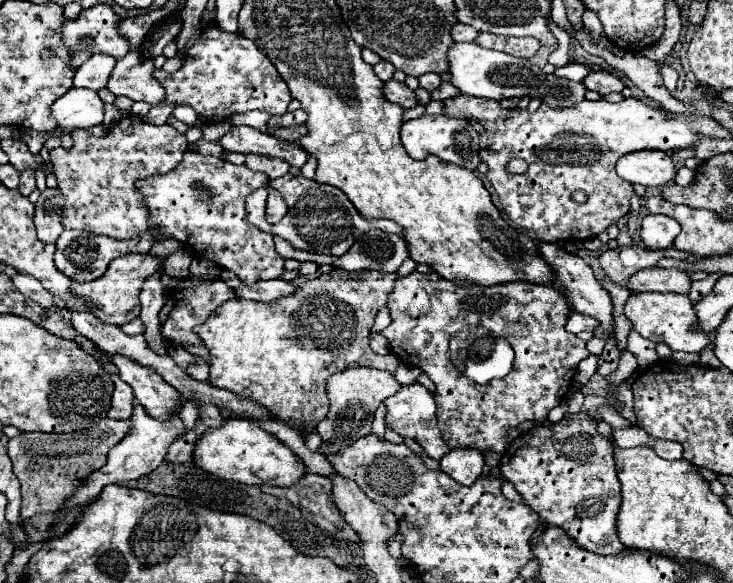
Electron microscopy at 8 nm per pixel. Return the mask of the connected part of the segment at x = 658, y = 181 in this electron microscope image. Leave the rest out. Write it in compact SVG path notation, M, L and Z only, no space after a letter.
M640 150L626 154L616 164L618 176L630 184L664 186L674 180L676 168L662 150Z

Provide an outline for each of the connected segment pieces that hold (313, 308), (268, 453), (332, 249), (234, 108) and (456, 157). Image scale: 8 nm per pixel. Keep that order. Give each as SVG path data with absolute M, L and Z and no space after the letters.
M334 270L326 276L300 282L292 296L284 296L272 302L252 302L252 300L228 300L218 306L204 324L196 326L194 332L200 336L208 348L208 364L212 386L234 392L240 398L254 400L260 404L268 416L284 422L286 426L298 430L302 436L314 432L316 424L324 420L328 412L326 396L326 378L344 370L348 364L358 362L360 366L394 372L398 368L398 358L394 354L380 356L374 354L368 346L370 328L378 310L386 304L388 292L394 288L398 274L364 270L364 272L346 272Z
M246 418L226 420L220 428L208 428L200 440L196 440L196 452L192 454L196 468L206 470L218 478L234 480L242 484L270 484L292 486L304 476L304 464L300 458L280 440L264 432L256 422Z
M290 174L270 180L269 185L284 196L290 210L278 224L270 226L270 224L262 222L256 228L264 230L272 236L280 236L280 238L288 240L298 250L330 254L330 256L344 256L350 250L350 246L356 242L356 238L360 238L364 232L368 232L372 228L402 234L402 228L392 220L366 220L364 216L360 216L360 212L352 206L352 202L346 198L346 194L334 186L320 184L320 182L308 180L304 176L290 176Z
M210 26L202 32L196 44L186 52L184 66L178 72L164 72L154 68L152 76L166 90L164 104L192 106L202 122L222 122L232 114L248 110L264 110L274 116L287 112L292 96L274 64L256 48L256 44L240 34L222 32Z
M420 116L416 120L404 122L402 130L400 130L400 138L402 144L406 148L406 152L414 158L414 160L424 160L426 156L438 156L444 162L452 162L458 166L464 166L468 170L476 170L480 164L480 156L478 156L478 132L472 128L472 124L468 120L458 120L458 118L448 118L448 116Z

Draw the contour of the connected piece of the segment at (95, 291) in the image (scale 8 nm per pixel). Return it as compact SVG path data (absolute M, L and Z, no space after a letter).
M124 254L116 260L110 262L108 270L104 272L104 276L100 276L94 282L74 282L72 284L72 292L76 292L76 296L84 296L86 300L92 300L92 308L96 308L96 318L100 318L100 322L104 324L114 324L114 326L122 326L134 318L138 318L140 314L140 288L144 284L144 280L148 276L152 276L158 270L160 260L150 256L150 254Z

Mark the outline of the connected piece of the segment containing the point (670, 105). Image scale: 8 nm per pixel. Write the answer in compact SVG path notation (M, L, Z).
M572 30L572 34L576 34L580 46L582 46L586 52L590 52L592 56L604 58L614 70L620 70L622 74L626 74L648 98L652 98L654 102L662 104L666 110L670 110L670 112L674 112L674 114L694 112L694 104L680 102L680 100L676 100L676 98L670 96L670 92L666 90L666 86L664 86L662 80L660 80L662 74L660 74L658 62L644 58L640 52L638 52L638 54L626 54L624 58L616 58L612 52L602 50L602 48L598 48L596 44L592 44L586 34L574 32L574 30Z

